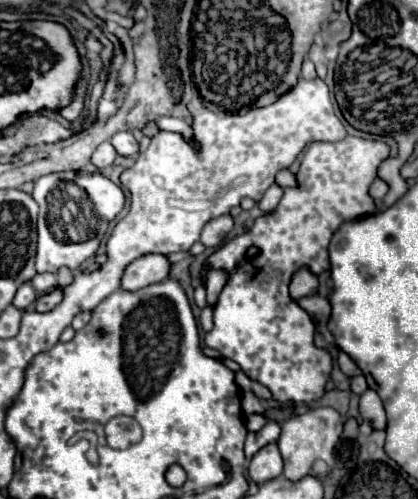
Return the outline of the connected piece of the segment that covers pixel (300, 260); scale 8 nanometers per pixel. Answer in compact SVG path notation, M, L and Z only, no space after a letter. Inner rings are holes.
M340 111L337 114L347 131L346 138L332 144L312 142L304 152L300 170L296 174L298 186L286 188L284 198L280 200L276 210L272 210L270 214L262 214L250 230L246 230L240 236L234 236L230 242L220 246L216 252L208 256L206 262L208 270L224 270L228 274L228 282L222 288L214 306L214 328L204 338L206 346L216 348L224 358L232 358L234 362L238 362L246 376L270 388L274 400L280 402L312 402L322 398L334 364L332 354L328 350L316 348L314 322L310 320L308 312L298 308L298 302L292 300L288 290L290 280L300 268L308 268L316 276L330 270L328 244L332 234L340 228L340 224L378 212L372 196L368 194L368 188L378 176L378 166L388 158L390 152L378 136L356 130L345 121ZM252 246L258 248L256 256L248 256L248 248Z

